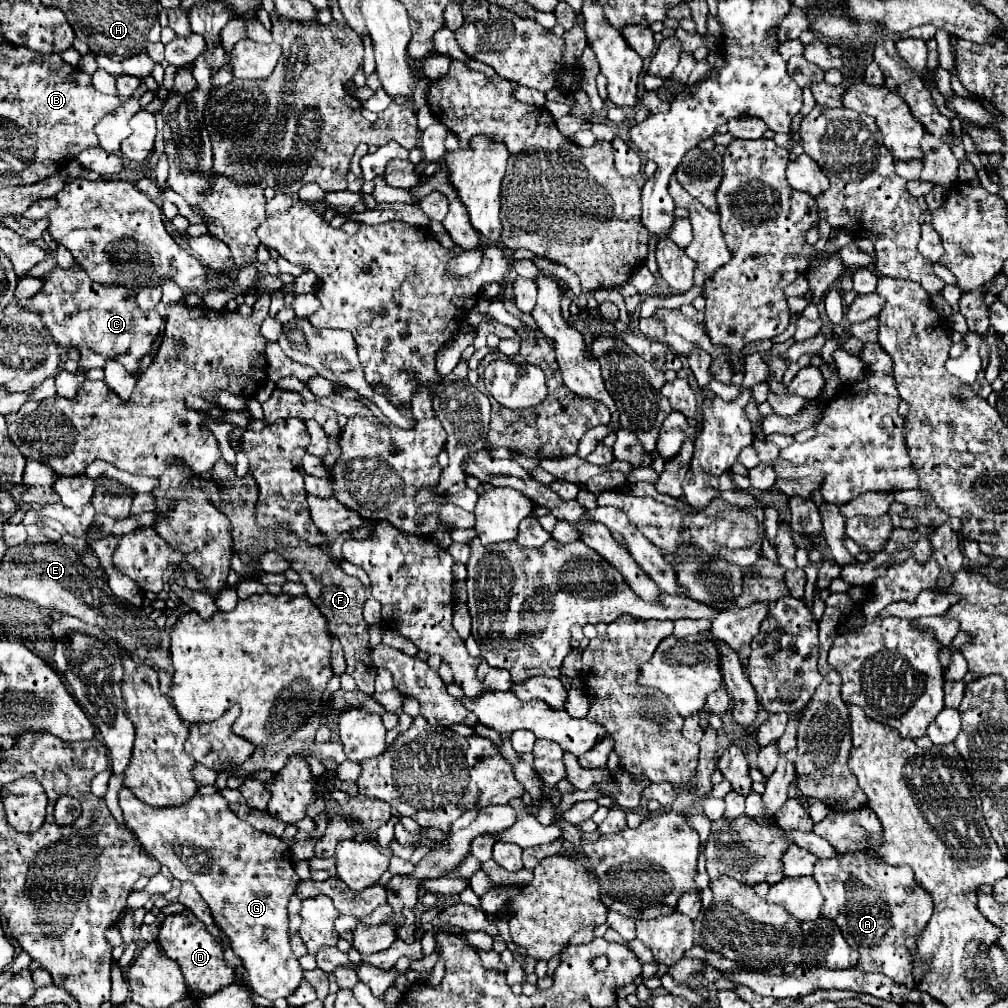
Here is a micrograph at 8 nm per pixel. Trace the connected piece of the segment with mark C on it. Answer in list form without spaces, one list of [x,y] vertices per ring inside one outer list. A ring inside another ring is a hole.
[[[54,268],[48,274],[42,276],[44,278],[44,286],[40,288],[40,292],[34,298],[28,300],[20,300],[20,308],[24,312],[34,312],[42,318],[44,326],[50,330],[53,339],[56,340],[58,348],[64,350],[72,350],[76,348],[80,352],[80,366],[84,366],[84,370],[90,368],[102,368],[104,362],[108,360],[118,360],[124,362],[124,368],[136,368],[136,372],[132,372],[136,378],[140,378],[140,360],[150,354],[150,348],[162,332],[164,327],[164,319],[156,312],[142,312],[136,306],[136,292],[128,290],[128,288],[116,288],[116,286],[100,286],[96,282],[92,282],[88,278],[88,274],[82,268],[74,268],[74,270],[62,270],[62,268]]]

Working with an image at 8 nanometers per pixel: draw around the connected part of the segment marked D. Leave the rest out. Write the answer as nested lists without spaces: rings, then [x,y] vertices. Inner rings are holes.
[[[176,912],[176,914],[168,914],[160,926],[160,934],[158,934],[158,944],[162,946],[162,950],[180,964],[180,970],[186,978],[188,988],[192,990],[192,994],[200,994],[210,996],[216,990],[224,988],[226,984],[234,982],[234,968],[230,968],[224,962],[224,950],[218,944],[218,940],[206,930],[206,924],[202,920],[198,920],[192,912]]]

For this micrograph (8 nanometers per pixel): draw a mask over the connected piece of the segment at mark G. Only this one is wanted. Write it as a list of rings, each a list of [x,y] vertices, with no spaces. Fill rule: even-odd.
[[[120,790],[120,808],[124,812],[124,820],[140,844],[160,862],[164,864],[174,878],[192,880],[202,900],[208,904],[214,924],[230,938],[232,950],[242,960],[248,972],[248,984],[258,996],[268,1000],[288,998],[302,982],[302,968],[292,954],[288,940],[288,900],[296,890],[298,874],[294,872],[294,864],[290,860],[290,846],[276,836],[254,830],[250,824],[242,822],[228,810],[228,802],[222,794],[212,796],[192,796],[188,804],[180,804],[180,808],[152,808],[144,804],[130,790]]]

